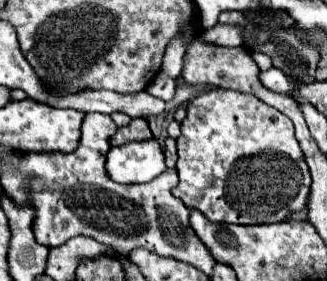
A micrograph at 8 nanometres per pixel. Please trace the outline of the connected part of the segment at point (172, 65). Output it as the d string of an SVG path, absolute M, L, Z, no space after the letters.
M169 43L169 51L165 53L163 71L167 71L171 79L177 79L181 75L183 55L185 55L185 47L181 47L181 43Z

